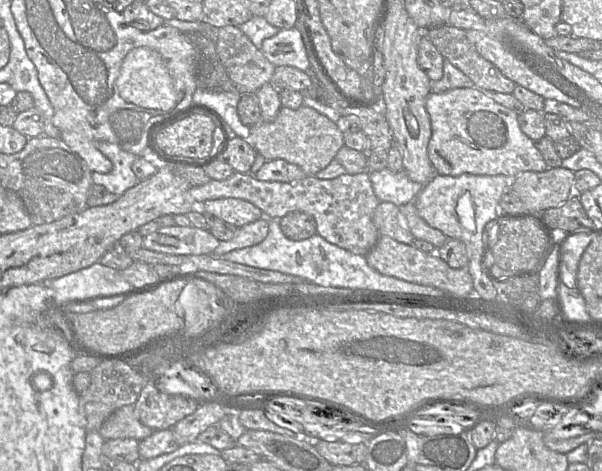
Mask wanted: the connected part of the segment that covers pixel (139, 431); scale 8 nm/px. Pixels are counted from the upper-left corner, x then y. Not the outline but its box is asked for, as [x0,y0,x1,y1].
[99,404,153,441]

